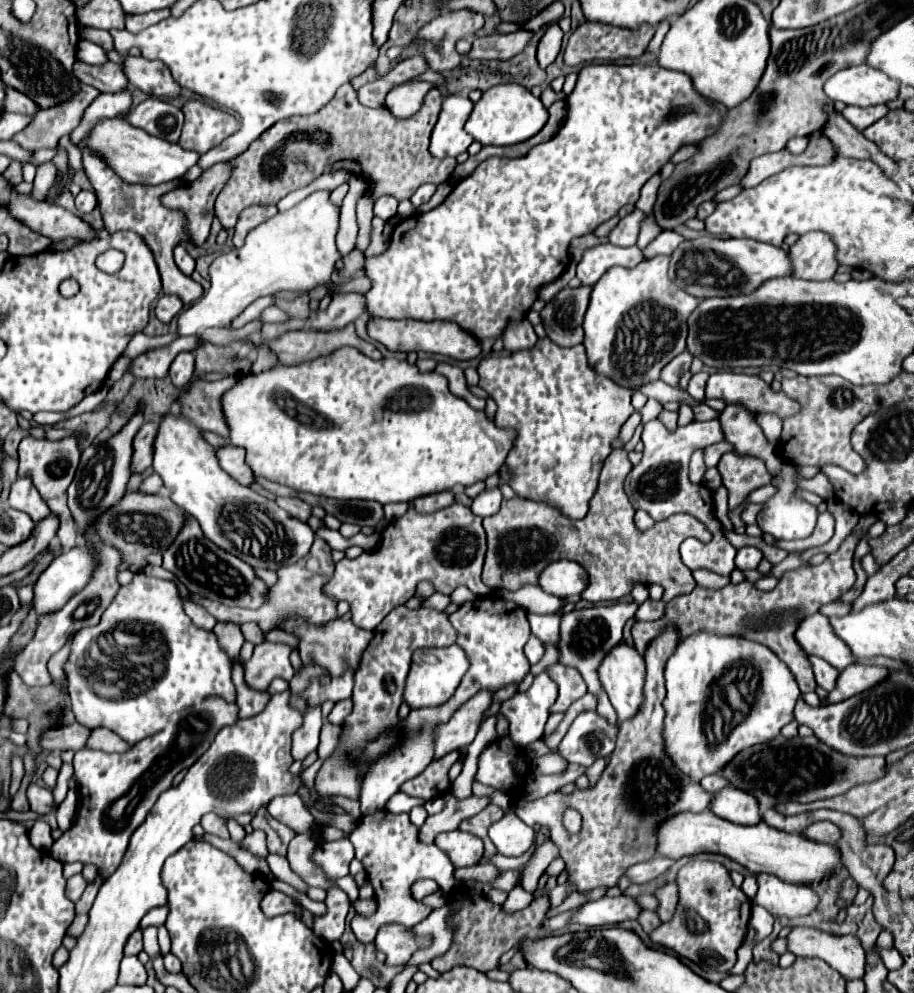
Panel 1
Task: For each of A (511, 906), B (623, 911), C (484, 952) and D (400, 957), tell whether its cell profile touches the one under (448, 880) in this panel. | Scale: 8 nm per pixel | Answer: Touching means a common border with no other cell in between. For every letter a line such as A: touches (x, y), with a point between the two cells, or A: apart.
A: apart
B: apart
C: touches (452, 889)
D: touches (391, 922)

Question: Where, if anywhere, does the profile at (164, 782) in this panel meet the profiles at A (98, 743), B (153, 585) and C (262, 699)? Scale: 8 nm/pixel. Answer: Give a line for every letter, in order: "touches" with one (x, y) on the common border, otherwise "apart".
A: touches (108, 751)
B: touches (182, 711)
C: touches (236, 711)

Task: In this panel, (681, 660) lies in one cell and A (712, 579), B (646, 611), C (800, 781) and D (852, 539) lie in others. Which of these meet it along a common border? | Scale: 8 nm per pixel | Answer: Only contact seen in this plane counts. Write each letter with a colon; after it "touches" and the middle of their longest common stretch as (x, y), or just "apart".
A: apart
B: apart
C: touches (748, 747)
D: touches (753, 641)

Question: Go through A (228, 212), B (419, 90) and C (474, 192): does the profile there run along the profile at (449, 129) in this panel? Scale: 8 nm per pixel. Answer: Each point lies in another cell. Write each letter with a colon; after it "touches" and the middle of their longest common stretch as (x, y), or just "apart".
A: touches (430, 136)
B: apart
C: apart

